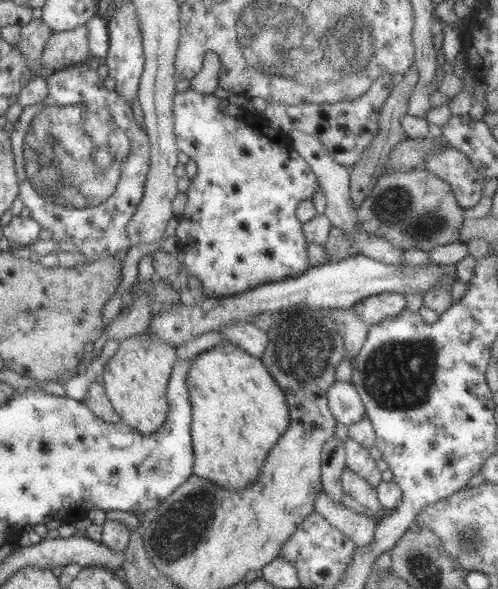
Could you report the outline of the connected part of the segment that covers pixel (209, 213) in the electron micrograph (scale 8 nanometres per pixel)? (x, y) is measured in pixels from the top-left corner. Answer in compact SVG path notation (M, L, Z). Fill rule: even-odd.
M192 87L184 92L176 92L173 104L173 115L175 115L174 132L176 144L180 152L186 153L190 159L196 162L198 176L191 179L191 184L186 190L188 200L184 213L178 216L178 226L176 228L177 244L185 252L183 260L184 267L191 277L197 277L201 281L200 294L204 296L219 295L229 296L246 292L253 289L260 283L266 281L276 282L279 279L287 278L292 273L302 273L310 267L310 257L307 253L308 241L302 230L302 223L296 214L297 206L307 198L312 199L313 193L317 189L318 177L314 174L311 166L303 159L302 155L293 147L292 139L283 130L271 127L269 121L261 115L251 113L249 110L237 107L226 98L217 98L214 94L203 94L195 91Z

